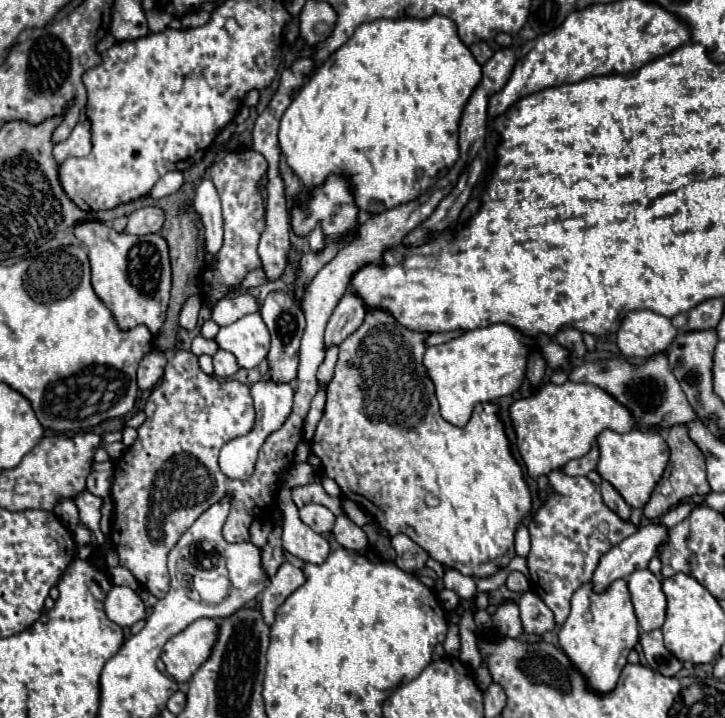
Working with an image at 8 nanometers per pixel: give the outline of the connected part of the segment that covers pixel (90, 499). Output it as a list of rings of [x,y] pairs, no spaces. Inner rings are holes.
[[[85,490],[85,492],[81,492],[81,494],[75,498],[75,504],[77,504],[77,508],[79,508],[79,514],[83,516],[83,524],[87,524],[87,528],[89,528],[91,532],[95,532],[97,544],[103,544],[103,542],[105,542],[105,536],[103,536],[103,532],[99,530],[99,516],[101,516],[103,500],[101,500],[99,496],[93,496],[91,492]],[[91,518],[97,518],[97,522],[91,520]]]

